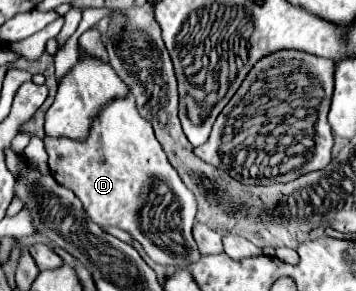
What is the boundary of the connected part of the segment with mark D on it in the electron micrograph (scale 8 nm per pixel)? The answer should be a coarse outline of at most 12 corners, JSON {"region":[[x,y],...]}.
{"region":[[134,97],[50,143],[90,221],[190,269],[196,199]]}

